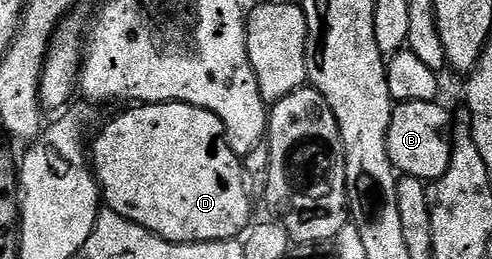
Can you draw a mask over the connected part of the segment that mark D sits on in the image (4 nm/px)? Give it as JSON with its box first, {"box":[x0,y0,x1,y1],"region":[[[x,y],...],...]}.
{"box":[88,103,252,243],"region":[[[144,103],[123,111],[126,111],[123,115],[118,115],[111,123],[103,125],[102,132],[95,139],[93,136],[88,147],[90,162],[94,168],[94,178],[98,181],[105,206],[111,211],[120,213],[120,217],[148,229],[153,235],[159,235],[169,243],[215,243],[221,239],[238,239],[252,223],[252,218],[250,219],[252,195],[248,190],[243,160],[230,148],[220,117],[187,103]]]}

